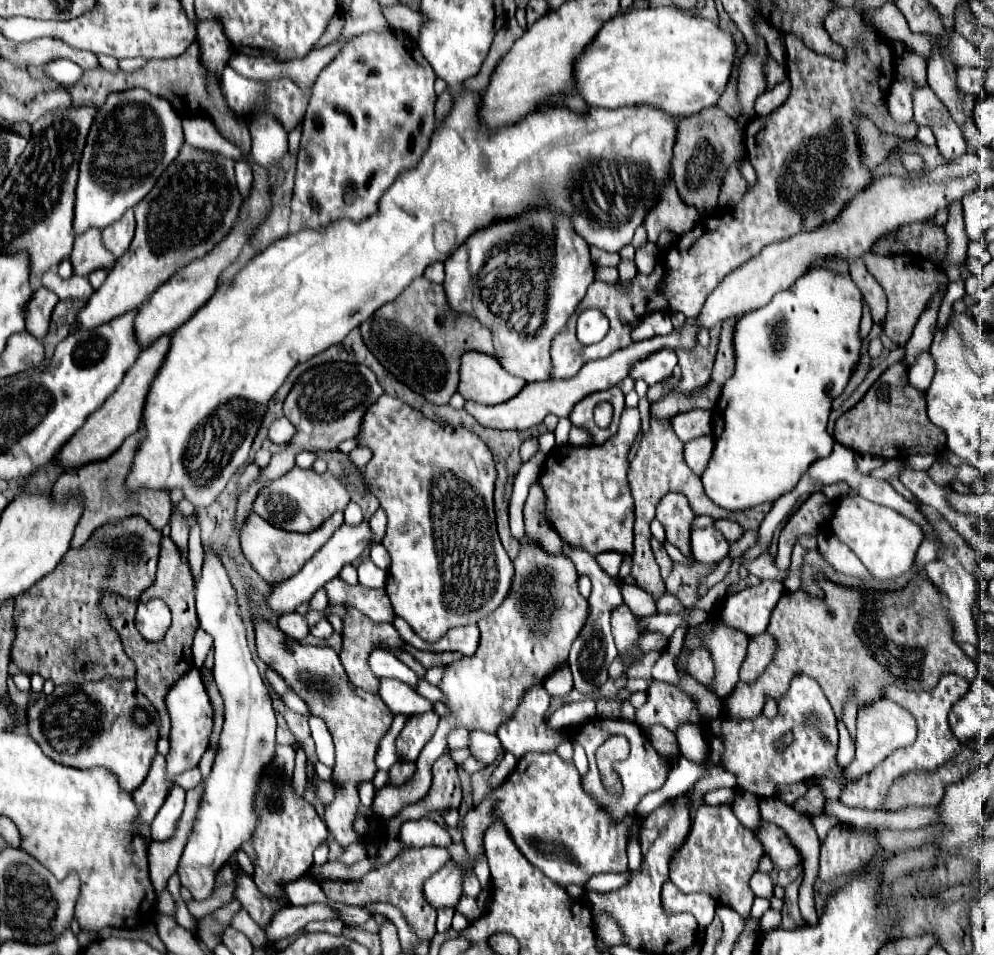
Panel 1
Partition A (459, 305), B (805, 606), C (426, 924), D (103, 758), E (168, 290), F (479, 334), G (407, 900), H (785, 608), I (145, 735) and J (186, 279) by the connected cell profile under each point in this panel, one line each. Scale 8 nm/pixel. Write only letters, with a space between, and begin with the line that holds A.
A
B H
C G
D I
E J
F

